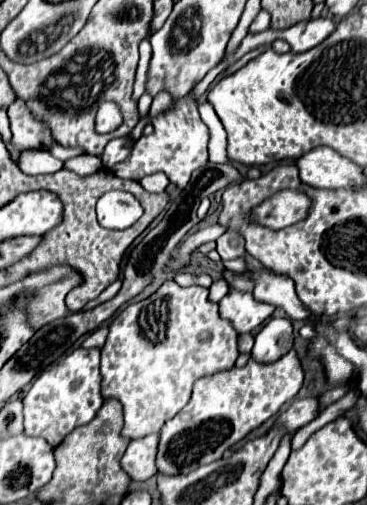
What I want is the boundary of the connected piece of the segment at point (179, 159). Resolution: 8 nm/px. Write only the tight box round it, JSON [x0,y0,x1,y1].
[112,96,210,188]

